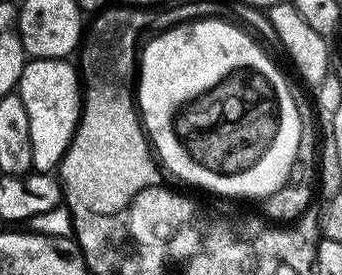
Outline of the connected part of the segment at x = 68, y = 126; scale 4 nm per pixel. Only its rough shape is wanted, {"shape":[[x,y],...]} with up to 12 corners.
{"shape":[[30,59],[28,109],[33,170],[61,164],[82,117],[70,59]]}

